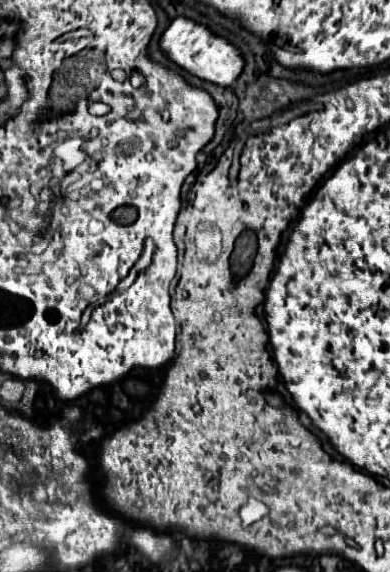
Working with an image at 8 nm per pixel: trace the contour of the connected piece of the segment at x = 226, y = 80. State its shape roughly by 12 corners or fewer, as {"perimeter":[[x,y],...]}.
{"perimeter":[[175,18],[159,46],[205,82],[233,86],[241,52],[205,26]]}

